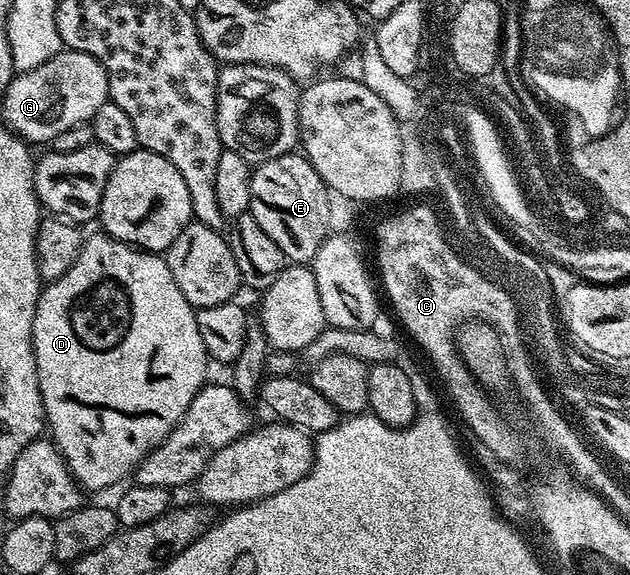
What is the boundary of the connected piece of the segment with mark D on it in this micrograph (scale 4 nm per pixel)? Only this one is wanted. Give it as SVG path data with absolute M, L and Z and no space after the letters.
M103 233L88 235L74 265L66 269L62 277L53 283L47 284L40 292L40 300L34 313L32 322L32 352L36 358L36 376L40 382L40 392L44 402L44 417L47 430L50 432L51 442L55 443L56 450L68 466L72 478L80 484L85 492L104 491L115 483L123 484L124 471L135 472L137 465L156 448L178 425L178 421L186 413L190 401L205 386L210 360L208 350L204 348L202 333L198 333L196 311L192 304L186 301L182 289L174 281L168 268L167 258L159 254L134 247L130 243L120 243L117 239L110 239Z

